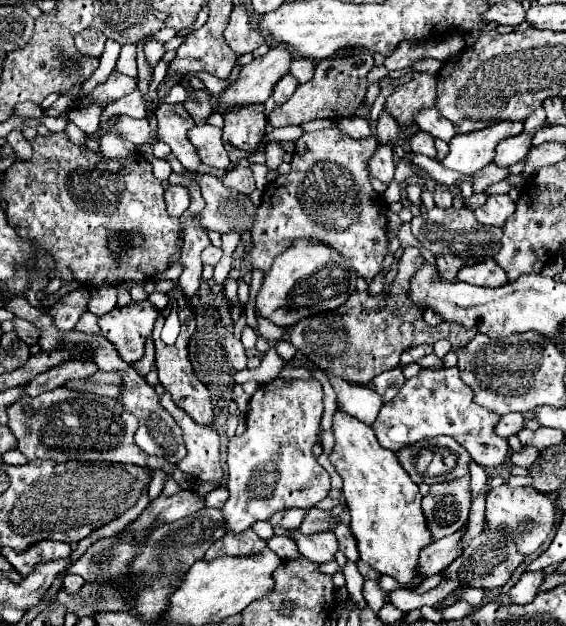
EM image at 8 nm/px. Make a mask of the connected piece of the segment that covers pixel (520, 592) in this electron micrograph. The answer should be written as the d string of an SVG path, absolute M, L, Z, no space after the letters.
M525 572L521 580L509 590L511 604L529 604L543 584L543 572Z

